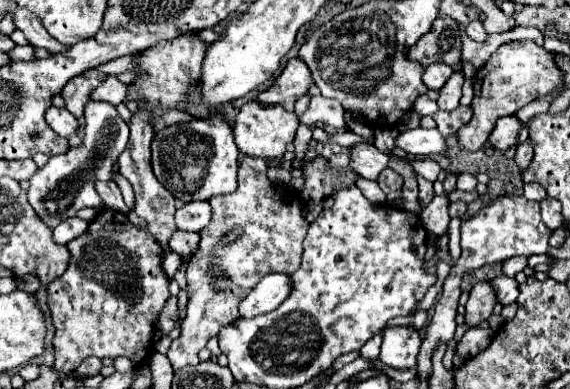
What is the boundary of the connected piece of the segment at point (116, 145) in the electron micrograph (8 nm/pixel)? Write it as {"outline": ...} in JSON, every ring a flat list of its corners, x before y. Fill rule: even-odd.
{"outline":[[88,100,84,108,84,120,86,136,82,144,76,148,68,148,68,152,64,154,52,156,48,164,30,178,28,202,32,204,36,214,52,228,56,228,62,220,72,218,80,208,102,206,94,184,100,180,114,180,114,176,118,174,114,170,114,160,118,160,128,144,128,124,120,118,116,106,100,100]]}

